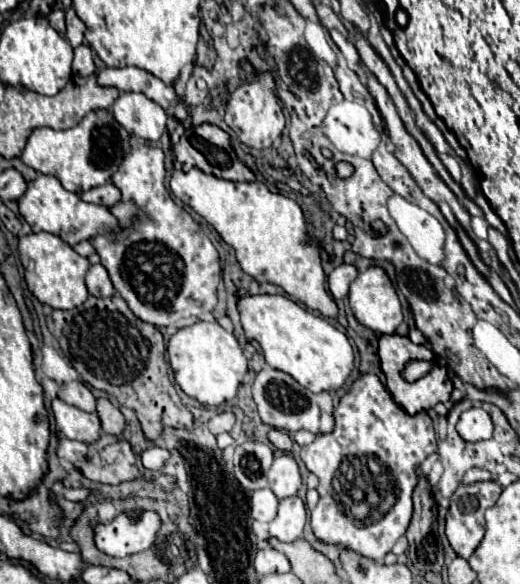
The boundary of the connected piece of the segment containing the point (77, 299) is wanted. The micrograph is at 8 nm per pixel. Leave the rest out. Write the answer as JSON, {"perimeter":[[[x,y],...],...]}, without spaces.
{"perimeter":[[[28,233],[20,237],[18,243],[20,261],[24,265],[24,279],[32,295],[54,309],[74,309],[82,305],[88,297],[88,289],[84,285],[84,275],[90,269],[90,261],[80,257],[68,243],[64,243],[58,235],[52,233]]]}

